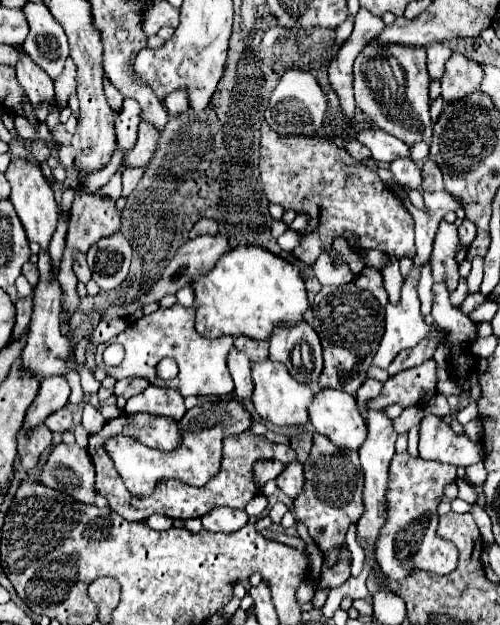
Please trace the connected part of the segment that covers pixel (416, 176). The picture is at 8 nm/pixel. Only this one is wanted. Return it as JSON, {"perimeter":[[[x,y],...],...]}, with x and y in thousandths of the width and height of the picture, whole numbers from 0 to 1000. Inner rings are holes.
{"perimeter":[[[794,253],[794,256],[786,256],[778,262],[778,272],[782,272],[790,291],[802,294],[802,298],[818,298],[818,301],[834,304],[846,294],[842,269],[826,256],[818,256],[818,253]]]}

